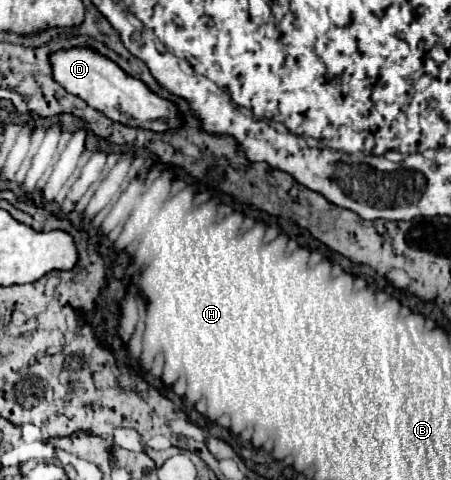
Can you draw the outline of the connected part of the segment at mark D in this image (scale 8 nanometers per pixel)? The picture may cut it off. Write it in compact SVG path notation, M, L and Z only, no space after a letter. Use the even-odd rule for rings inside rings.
M74 46L68 50L58 50L50 54L50 66L54 80L70 94L80 96L88 106L96 108L104 116L124 126L148 128L154 132L178 130L182 126L182 116L178 106L156 92L152 92L142 80L126 74L116 62L102 56L88 46Z

